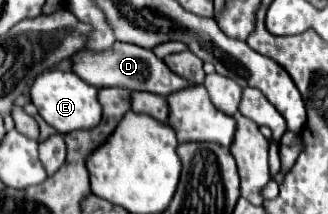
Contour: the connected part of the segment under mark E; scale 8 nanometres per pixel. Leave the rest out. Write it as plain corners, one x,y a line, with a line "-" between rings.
58,68
42,72
30,86
30,100
36,106
38,114
46,120
46,124
50,124
60,134
66,134
72,130
90,130
94,126
98,126
98,122
102,118
98,90
94,86
86,84
74,72
64,72

